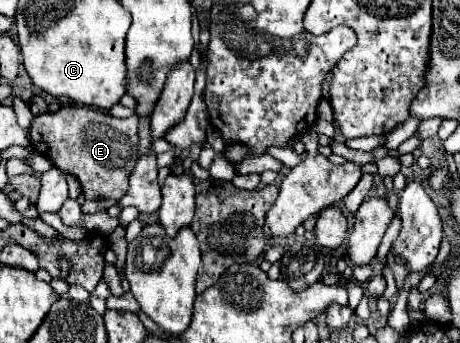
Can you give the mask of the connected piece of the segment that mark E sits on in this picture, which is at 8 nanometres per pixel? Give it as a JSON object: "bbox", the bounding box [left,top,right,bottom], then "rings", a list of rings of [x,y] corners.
{"bbox":[28,107,138,199],"rings":[[[62,107],[56,113],[42,113],[34,117],[32,127],[28,131],[32,147],[42,153],[46,159],[52,159],[54,167],[64,173],[74,175],[80,181],[82,193],[86,199],[104,197],[104,199],[122,199],[128,191],[128,177],[134,171],[138,161],[138,117],[132,115],[128,119],[116,119],[108,113],[90,109],[90,107]]]}

